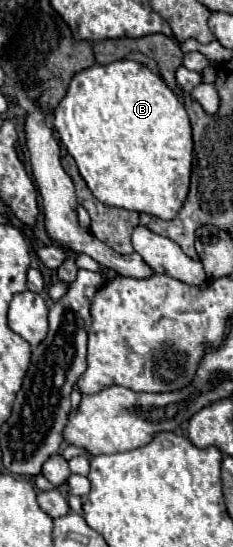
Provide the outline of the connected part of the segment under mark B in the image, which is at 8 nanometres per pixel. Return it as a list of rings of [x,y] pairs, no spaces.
[[[114,61],[108,65],[92,65],[74,75],[66,97],[54,109],[54,127],[98,201],[150,213],[160,219],[174,219],[178,215],[190,187],[194,159],[192,127],[178,95],[146,65],[136,61]]]

